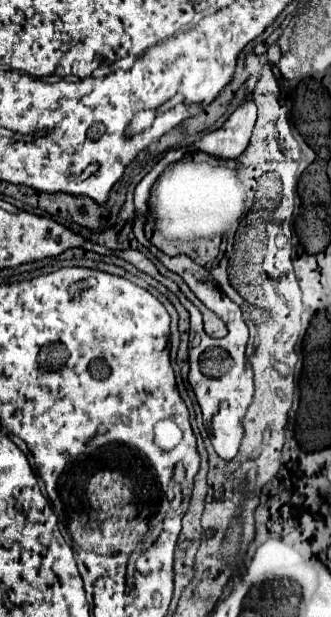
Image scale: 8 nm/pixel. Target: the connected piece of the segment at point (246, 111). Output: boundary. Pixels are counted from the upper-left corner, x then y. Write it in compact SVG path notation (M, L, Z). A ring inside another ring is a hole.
M248 101L242 107L238 107L220 129L206 133L200 141L196 141L194 149L218 159L238 159L248 147L254 121L256 105Z

